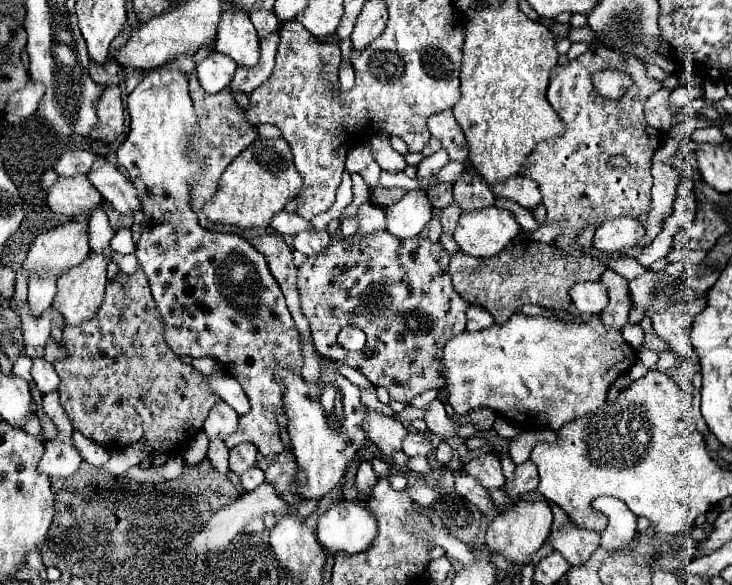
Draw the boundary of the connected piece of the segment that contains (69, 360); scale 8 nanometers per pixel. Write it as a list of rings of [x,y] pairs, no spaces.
[[[141,268],[135,274],[117,272],[113,280],[107,280],[105,300],[97,316],[79,326],[65,326],[61,348],[65,350],[65,358],[53,364],[61,378],[61,406],[75,430],[109,450],[119,450],[119,446],[129,446],[141,438],[167,438],[173,444],[189,442],[203,428],[209,410],[221,400],[207,386],[207,378],[199,370],[185,366],[181,358],[169,350],[163,338],[161,316],[157,314],[157,304],[149,290],[149,280]]]

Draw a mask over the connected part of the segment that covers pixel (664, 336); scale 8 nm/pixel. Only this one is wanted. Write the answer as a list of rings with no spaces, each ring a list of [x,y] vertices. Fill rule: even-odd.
[[[697,298],[691,302],[679,302],[651,316],[657,336],[663,342],[667,342],[669,350],[675,352],[683,362],[687,362],[693,354],[691,326],[697,312],[701,312],[703,308],[705,308],[705,300]]]

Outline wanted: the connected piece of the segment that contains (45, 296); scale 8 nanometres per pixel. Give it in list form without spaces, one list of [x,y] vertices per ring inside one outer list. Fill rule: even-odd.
[[[33,276],[29,280],[29,298],[27,298],[27,304],[29,304],[31,314],[35,318],[39,318],[51,306],[51,300],[55,296],[55,282],[57,282],[55,276],[47,276],[47,278]]]

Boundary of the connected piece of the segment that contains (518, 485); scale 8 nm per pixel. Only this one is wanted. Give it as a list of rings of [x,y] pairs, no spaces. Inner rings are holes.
[[[519,464],[515,470],[515,478],[509,488],[505,488],[511,500],[517,500],[521,492],[531,492],[537,488],[537,466],[535,464]]]

